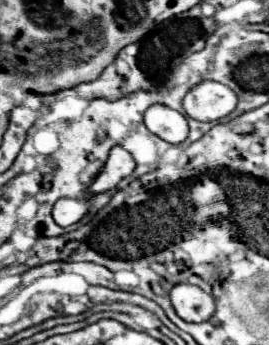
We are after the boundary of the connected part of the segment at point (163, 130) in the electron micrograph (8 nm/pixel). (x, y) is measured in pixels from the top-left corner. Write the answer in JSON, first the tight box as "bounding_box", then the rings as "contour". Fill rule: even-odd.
{"bounding_box":[144,106,185,144],"contour":[[[167,106],[149,107],[144,114],[144,123],[150,132],[169,144],[185,142],[185,118]]]}

